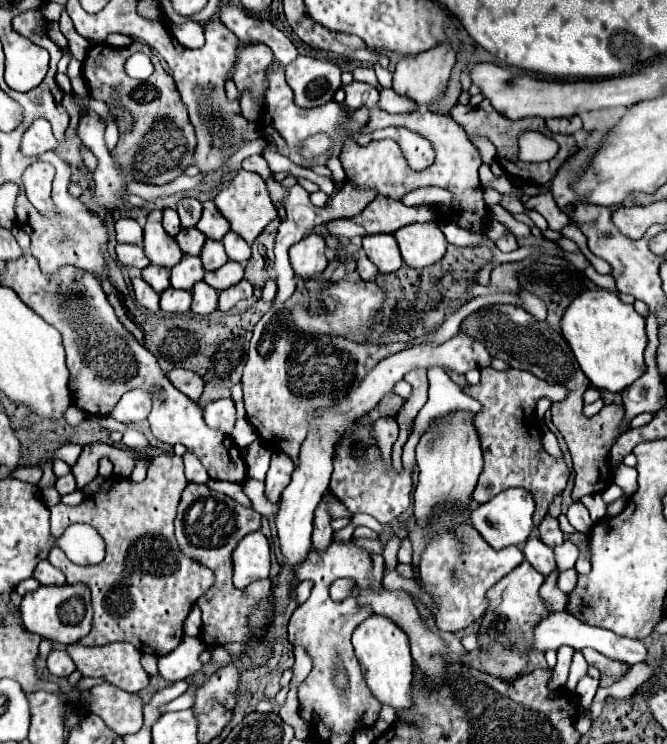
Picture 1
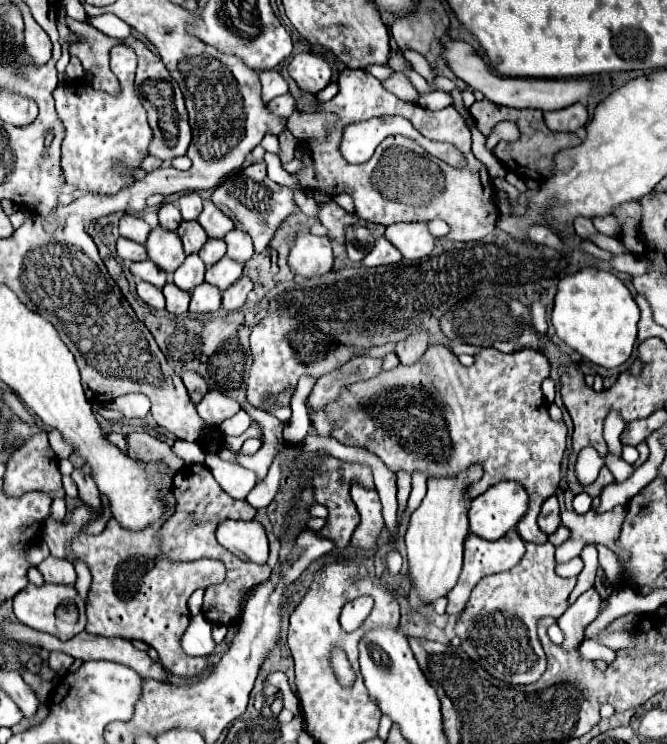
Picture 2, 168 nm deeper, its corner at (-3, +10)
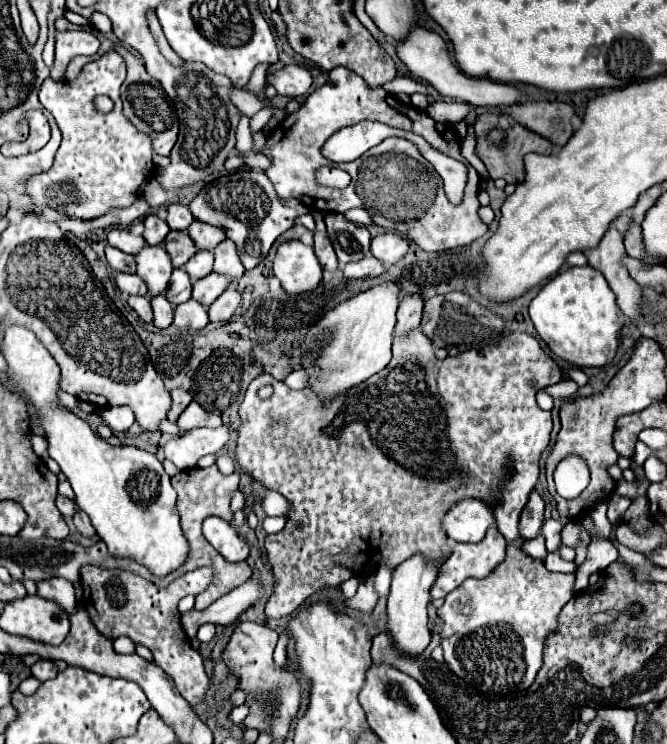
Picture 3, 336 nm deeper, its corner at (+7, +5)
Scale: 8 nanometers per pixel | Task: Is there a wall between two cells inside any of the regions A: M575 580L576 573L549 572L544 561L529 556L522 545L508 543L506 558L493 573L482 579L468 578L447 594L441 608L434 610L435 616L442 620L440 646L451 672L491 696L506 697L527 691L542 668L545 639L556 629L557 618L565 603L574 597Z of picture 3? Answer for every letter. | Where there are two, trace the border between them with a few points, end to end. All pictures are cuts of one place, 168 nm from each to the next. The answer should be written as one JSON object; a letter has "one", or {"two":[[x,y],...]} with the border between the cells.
{"A":"one"}

